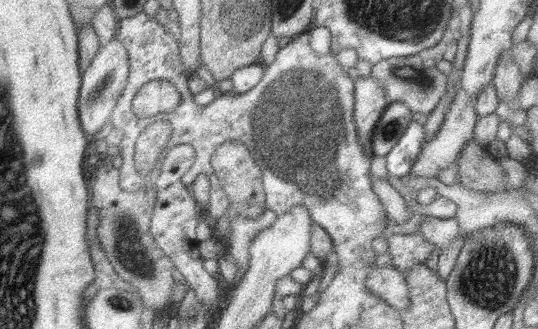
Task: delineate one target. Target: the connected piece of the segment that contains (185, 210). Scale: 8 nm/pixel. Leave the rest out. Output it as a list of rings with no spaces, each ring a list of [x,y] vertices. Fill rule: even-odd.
[[[174,145],[166,155],[162,155],[162,165],[160,165],[160,171],[158,171],[158,177],[156,177],[156,203],[154,203],[154,211],[152,211],[152,221],[150,221],[150,227],[148,227],[148,233],[154,241],[154,245],[170,257],[170,261],[174,263],[176,267],[176,275],[182,273],[182,279],[184,283],[188,285],[188,289],[192,289],[196,293],[196,297],[210,309],[210,307],[216,307],[218,305],[218,287],[216,287],[216,281],[212,279],[212,275],[208,275],[204,269],[202,269],[202,257],[198,253],[198,237],[196,237],[196,231],[198,231],[198,225],[202,223],[202,217],[200,213],[204,211],[198,201],[192,197],[190,189],[184,187],[184,173],[188,173],[188,169],[192,167],[194,159],[196,159],[196,153],[190,145]]]

